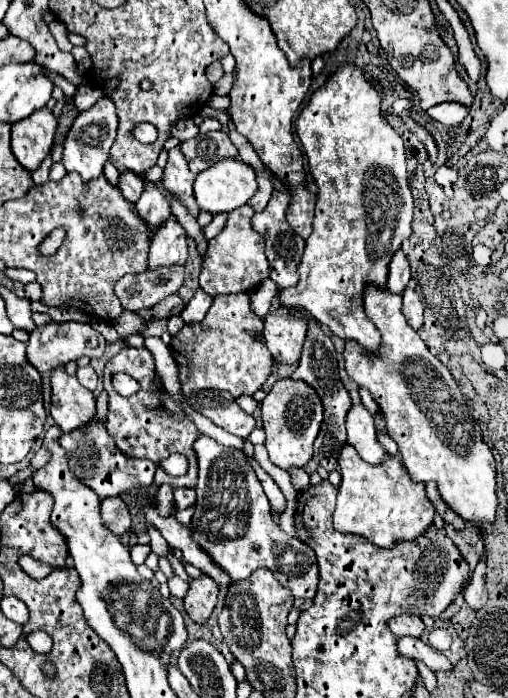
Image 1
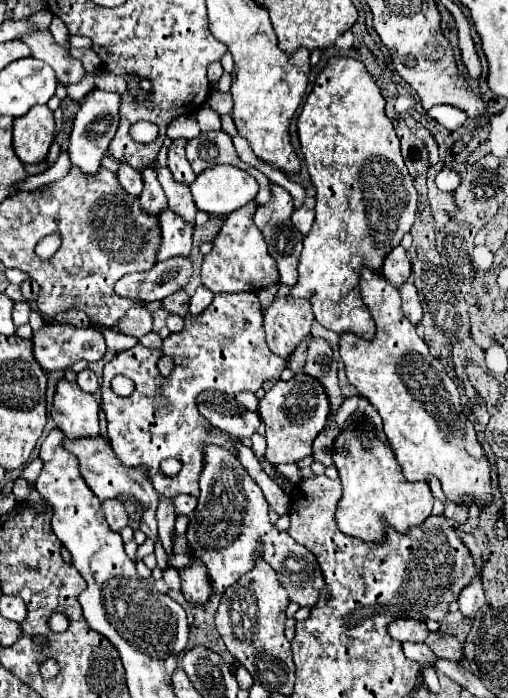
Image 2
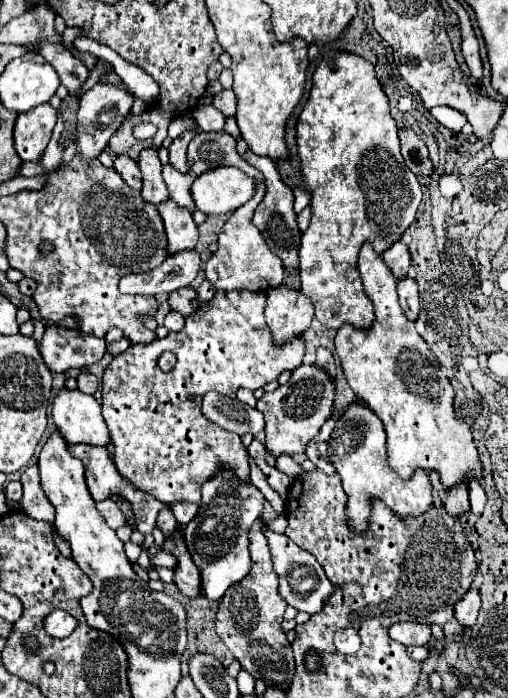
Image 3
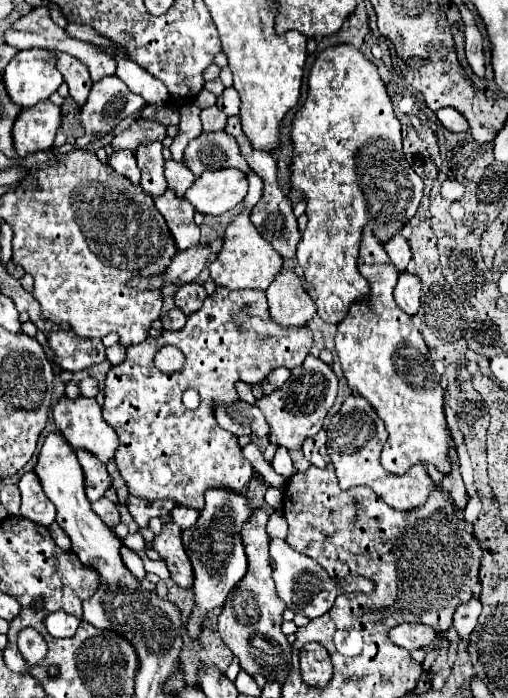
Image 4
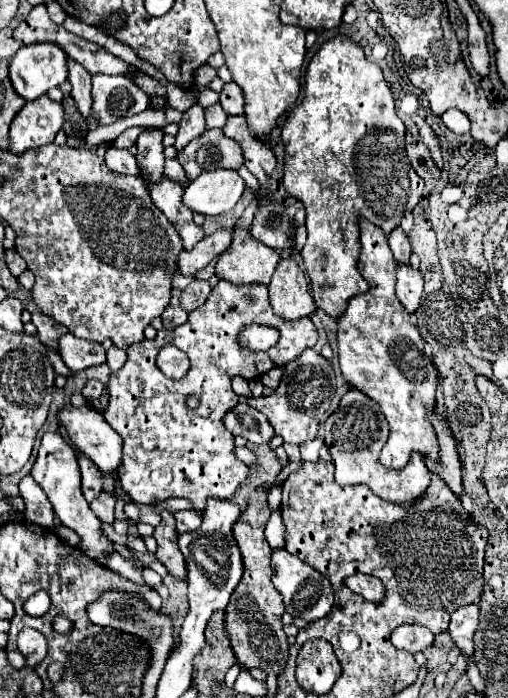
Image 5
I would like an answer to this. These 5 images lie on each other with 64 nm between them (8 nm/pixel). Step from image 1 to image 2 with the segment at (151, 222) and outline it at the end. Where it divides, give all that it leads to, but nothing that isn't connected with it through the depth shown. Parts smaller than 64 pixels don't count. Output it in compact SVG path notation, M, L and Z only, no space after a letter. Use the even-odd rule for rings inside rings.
M154 166L146 168L142 176L144 176L144 190L140 194L140 208L150 216L160 216L168 208L168 200L156 178Z

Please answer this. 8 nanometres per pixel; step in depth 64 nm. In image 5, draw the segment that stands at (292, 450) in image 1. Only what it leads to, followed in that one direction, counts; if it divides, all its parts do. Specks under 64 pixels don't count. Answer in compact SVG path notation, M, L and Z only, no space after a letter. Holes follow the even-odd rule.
M312 348L302 352L302 356L294 360L294 364L288 364L284 368L286 372L280 386L270 396L254 398L252 406L258 408L268 418L276 436L280 436L288 444L298 446L306 440L316 438L320 420L324 418L336 392L336 376L332 364Z

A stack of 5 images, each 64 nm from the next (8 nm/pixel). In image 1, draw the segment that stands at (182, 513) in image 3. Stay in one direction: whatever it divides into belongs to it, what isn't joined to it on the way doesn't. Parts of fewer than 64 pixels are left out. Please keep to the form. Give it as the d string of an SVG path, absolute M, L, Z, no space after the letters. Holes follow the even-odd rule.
M176 488L174 490L174 502L176 502L178 510L184 510L184 508L192 506L196 502L194 488Z

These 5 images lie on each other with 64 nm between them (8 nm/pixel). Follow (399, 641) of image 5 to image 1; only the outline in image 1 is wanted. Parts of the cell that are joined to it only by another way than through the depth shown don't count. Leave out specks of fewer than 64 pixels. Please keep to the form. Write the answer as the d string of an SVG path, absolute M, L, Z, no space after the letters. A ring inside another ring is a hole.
M400 614L390 618L390 630L394 636L414 636L420 638L420 634L424 632L424 622L414 616L414 614Z

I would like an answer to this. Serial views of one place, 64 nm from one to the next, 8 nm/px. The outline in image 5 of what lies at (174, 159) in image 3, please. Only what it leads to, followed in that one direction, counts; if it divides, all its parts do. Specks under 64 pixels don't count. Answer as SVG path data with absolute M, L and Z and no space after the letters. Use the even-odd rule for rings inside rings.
M194 104L190 106L184 114L182 114L182 120L180 120L180 130L176 134L176 142L174 142L174 148L180 152L190 140L198 138L204 130L206 130L206 122L204 122L204 108L200 104Z

